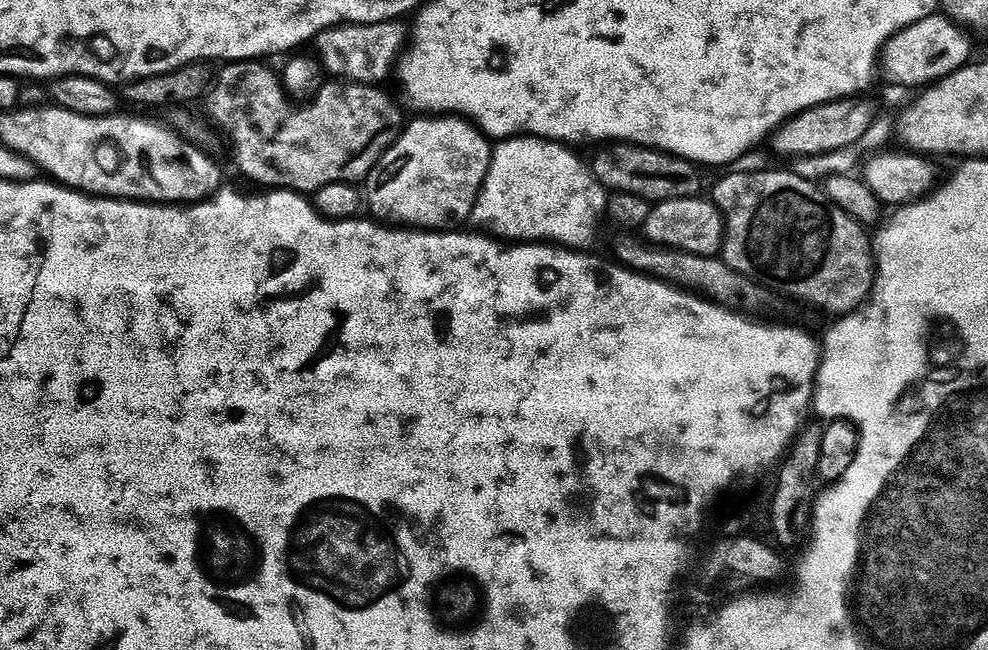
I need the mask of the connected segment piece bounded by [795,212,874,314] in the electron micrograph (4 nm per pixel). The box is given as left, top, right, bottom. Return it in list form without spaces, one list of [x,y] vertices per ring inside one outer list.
[[[834,214],[834,234],[828,258],[814,280],[802,282],[802,290],[795,299],[835,314],[849,313],[861,307],[869,299],[864,292],[864,280],[868,280],[868,255],[874,252],[873,241],[871,244],[864,232],[867,232],[865,225],[858,223],[850,214]]]

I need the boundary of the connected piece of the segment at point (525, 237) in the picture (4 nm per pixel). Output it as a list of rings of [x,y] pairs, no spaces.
[[[516,136],[493,145],[490,166],[471,208],[469,221],[473,227],[513,243],[553,243],[557,247],[586,250],[598,232],[598,222],[607,209],[607,189],[601,186],[591,167],[560,141],[539,136]]]

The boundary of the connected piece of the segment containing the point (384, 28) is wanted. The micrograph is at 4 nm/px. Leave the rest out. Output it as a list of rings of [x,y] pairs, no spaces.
[[[399,19],[379,20],[369,24],[336,24],[322,30],[314,41],[314,55],[321,68],[332,78],[358,84],[379,85],[393,71],[406,44],[406,28]]]

